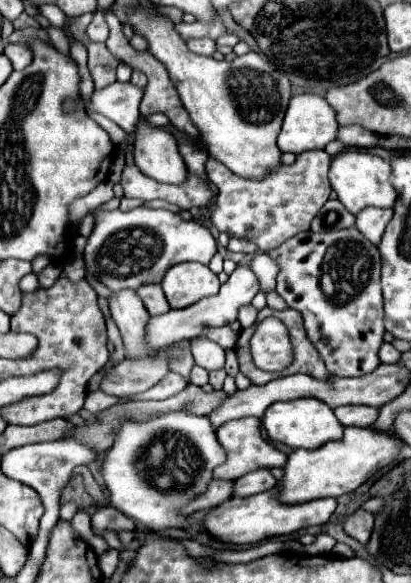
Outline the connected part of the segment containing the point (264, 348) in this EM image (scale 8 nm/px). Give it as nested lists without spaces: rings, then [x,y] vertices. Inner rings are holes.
[[[265,319],[257,325],[251,339],[251,353],[257,367],[263,371],[281,371],[289,365],[289,333],[279,319]]]

